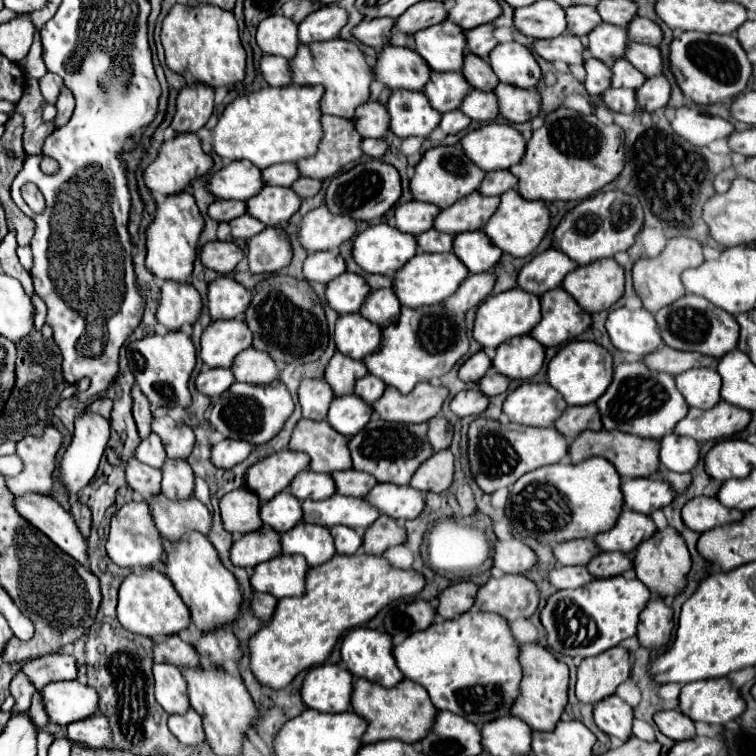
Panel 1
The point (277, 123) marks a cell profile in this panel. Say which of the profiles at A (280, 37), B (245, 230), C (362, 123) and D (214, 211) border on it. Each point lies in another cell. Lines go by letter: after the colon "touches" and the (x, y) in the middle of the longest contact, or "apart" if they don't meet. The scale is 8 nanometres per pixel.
A: apart
B: apart
C: apart
D: apart

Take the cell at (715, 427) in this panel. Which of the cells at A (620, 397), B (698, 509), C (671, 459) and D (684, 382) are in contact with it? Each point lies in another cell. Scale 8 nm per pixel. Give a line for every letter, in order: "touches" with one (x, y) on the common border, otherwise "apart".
A: touches (680, 420)
B: apart
C: touches (687, 436)
D: touches (706, 409)

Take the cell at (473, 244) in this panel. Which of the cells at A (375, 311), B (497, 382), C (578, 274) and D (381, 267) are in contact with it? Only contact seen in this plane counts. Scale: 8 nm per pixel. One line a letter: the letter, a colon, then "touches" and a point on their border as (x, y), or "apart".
A: apart
B: apart
C: apart
D: apart

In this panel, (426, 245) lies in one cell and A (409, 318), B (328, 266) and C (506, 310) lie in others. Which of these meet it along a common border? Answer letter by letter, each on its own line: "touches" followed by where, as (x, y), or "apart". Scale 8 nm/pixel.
A: apart
B: apart
C: apart

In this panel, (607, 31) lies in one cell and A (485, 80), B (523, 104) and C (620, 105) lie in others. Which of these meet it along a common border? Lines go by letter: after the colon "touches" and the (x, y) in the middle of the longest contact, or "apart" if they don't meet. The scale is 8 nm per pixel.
A: apart
B: apart
C: apart

